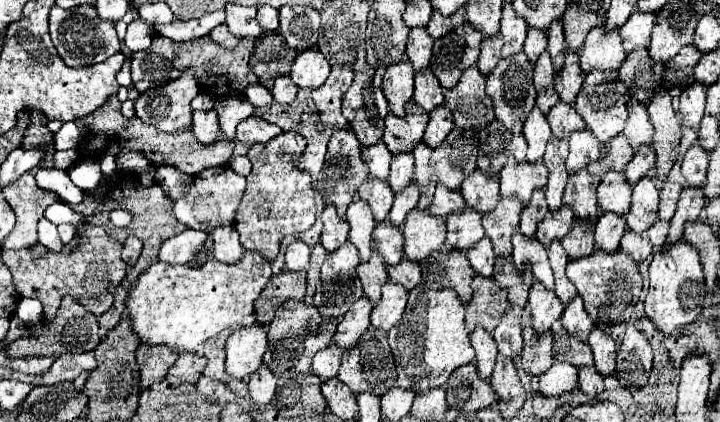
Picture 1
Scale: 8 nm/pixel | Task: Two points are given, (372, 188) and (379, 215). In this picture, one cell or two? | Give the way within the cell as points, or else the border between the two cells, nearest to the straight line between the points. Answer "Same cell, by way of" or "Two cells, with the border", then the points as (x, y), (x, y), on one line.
Same cell, by way of (380, 202)

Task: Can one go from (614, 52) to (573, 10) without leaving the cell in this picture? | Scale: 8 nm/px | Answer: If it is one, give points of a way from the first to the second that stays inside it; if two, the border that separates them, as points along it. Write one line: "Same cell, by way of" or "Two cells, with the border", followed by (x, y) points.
Two cells, with the border (579, 52), (579, 50), (581, 50), (582, 48), (582, 45), (585, 43), (586, 37), (589, 35), (589, 32), (594, 27), (604, 25)

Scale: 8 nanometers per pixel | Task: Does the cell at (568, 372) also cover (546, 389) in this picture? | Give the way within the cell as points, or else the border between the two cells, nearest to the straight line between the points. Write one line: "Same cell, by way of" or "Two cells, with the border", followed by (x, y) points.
Same cell, by way of (556, 378)

